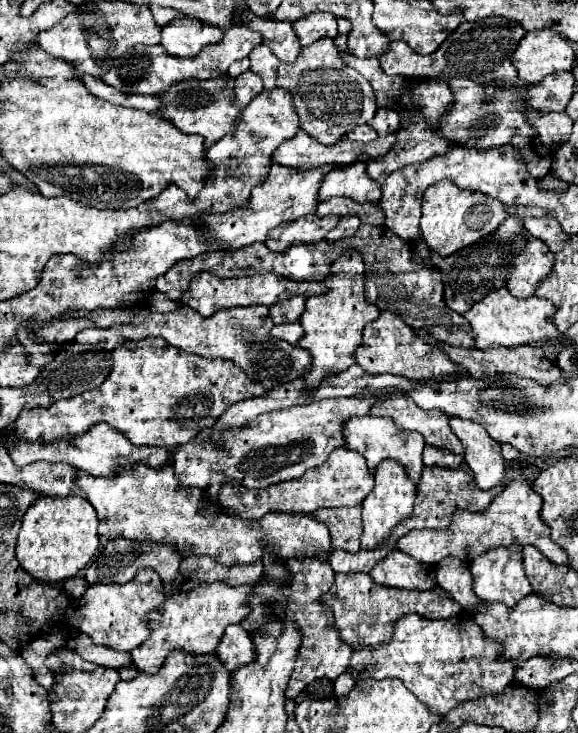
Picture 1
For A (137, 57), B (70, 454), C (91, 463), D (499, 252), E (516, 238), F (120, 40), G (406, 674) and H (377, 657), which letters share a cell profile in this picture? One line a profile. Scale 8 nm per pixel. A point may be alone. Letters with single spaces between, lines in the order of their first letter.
A
B C
D E
F
G H

